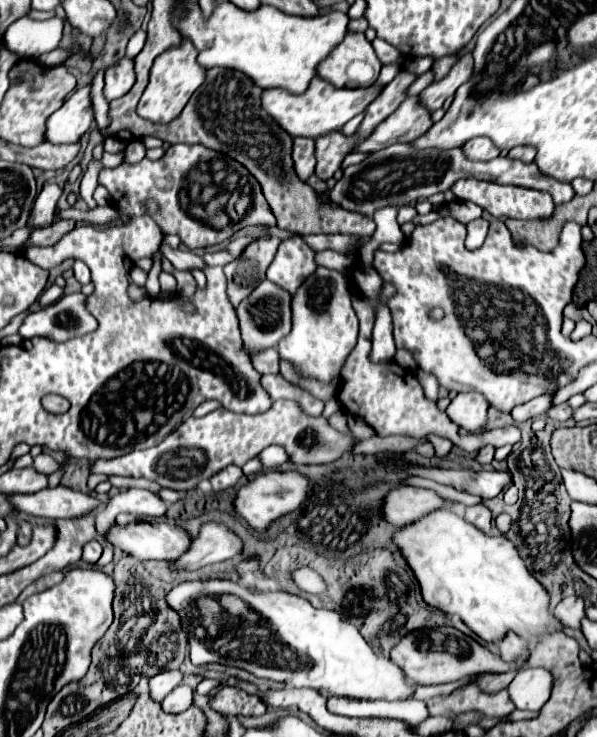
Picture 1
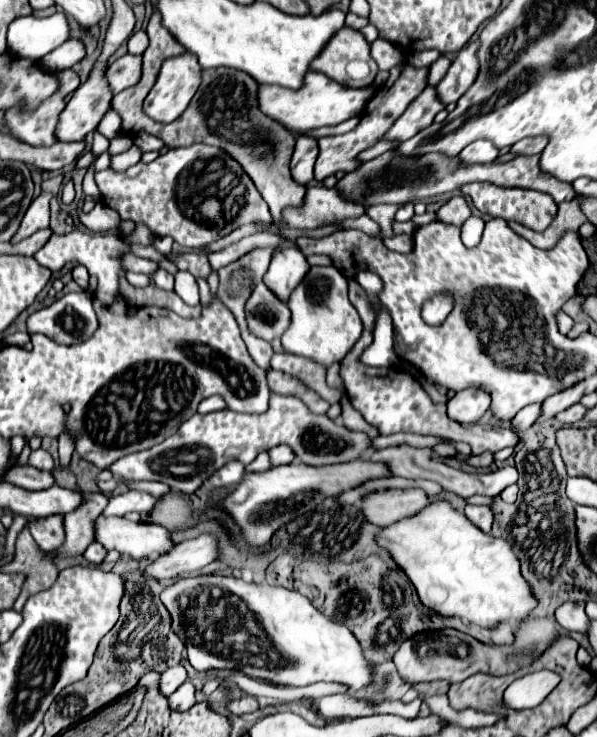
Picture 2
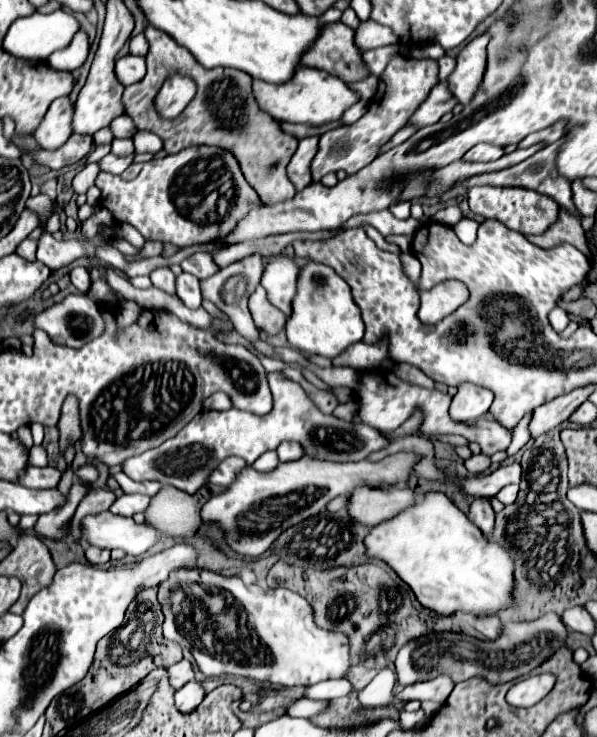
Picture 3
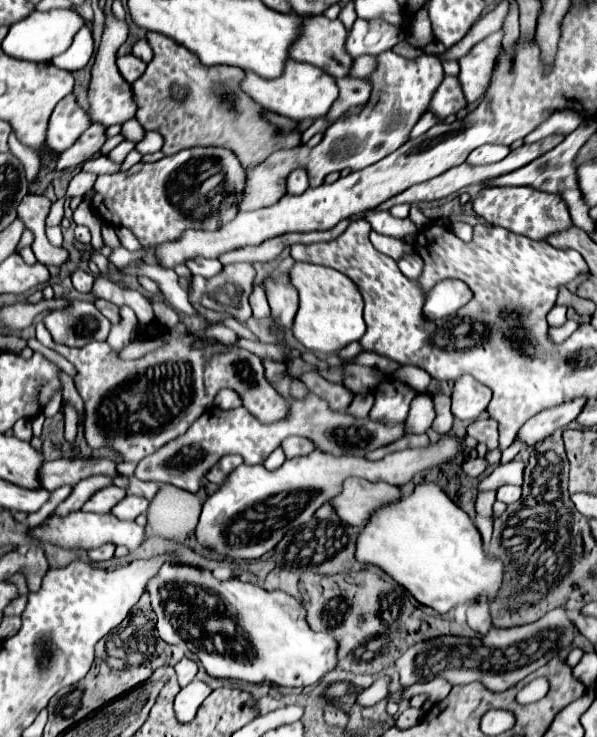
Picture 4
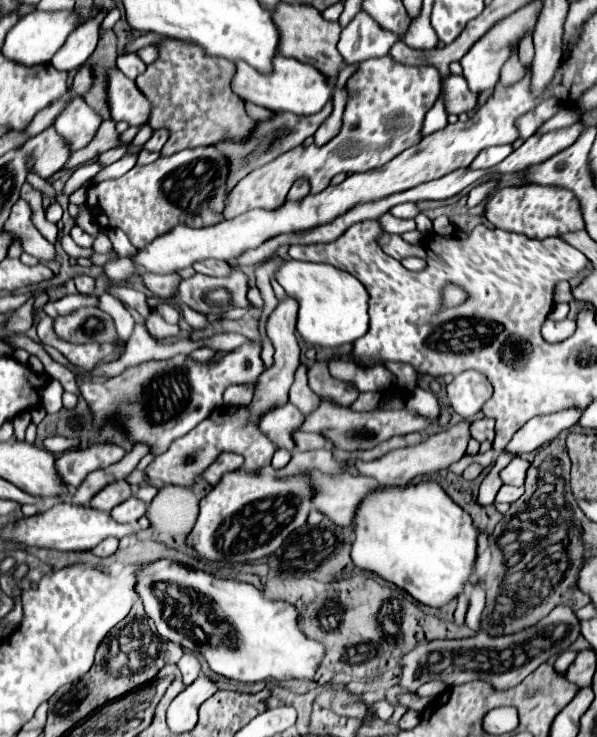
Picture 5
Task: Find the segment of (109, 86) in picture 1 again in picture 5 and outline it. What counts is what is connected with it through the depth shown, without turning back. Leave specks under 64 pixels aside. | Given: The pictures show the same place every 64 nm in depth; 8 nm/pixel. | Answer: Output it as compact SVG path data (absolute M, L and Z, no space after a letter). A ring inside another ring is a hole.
M122 54L122 56L118 56L116 64L132 80L136 80L146 70L146 64L140 60L138 54Z

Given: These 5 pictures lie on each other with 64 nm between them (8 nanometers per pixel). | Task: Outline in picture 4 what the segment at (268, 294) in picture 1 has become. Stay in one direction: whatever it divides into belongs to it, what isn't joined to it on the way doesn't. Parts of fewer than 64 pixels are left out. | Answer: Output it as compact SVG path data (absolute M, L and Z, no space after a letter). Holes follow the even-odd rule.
M260 284L254 286L252 294L250 294L250 306L252 306L252 312L256 318L264 318L264 316L270 316L270 306L268 306L268 300L266 300L266 294L264 294L264 288Z

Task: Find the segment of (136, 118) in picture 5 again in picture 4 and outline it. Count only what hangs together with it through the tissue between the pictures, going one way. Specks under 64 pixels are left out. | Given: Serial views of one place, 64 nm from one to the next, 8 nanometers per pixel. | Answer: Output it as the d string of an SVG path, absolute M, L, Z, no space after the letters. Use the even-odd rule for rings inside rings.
M112 14L106 16L106 30L100 42L100 48L96 52L96 62L92 68L92 84L90 84L90 92L88 92L88 100L90 100L90 120L94 124L102 122L106 126L112 124L122 124L128 122L132 118L136 118L136 102L134 102L134 92L132 86L122 78L120 70L116 68L116 50L120 48L120 44L126 40L128 36L128 26L124 20L114 20Z

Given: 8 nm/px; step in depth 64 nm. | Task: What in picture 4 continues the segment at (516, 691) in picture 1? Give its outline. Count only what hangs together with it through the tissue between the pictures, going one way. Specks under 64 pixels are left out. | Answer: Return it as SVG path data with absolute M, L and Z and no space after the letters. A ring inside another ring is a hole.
M536 678L532 680L528 686L524 686L520 692L518 692L518 700L520 704L530 704L530 702L536 702L540 700L542 696L546 696L548 692L548 680L542 680L542 678Z

